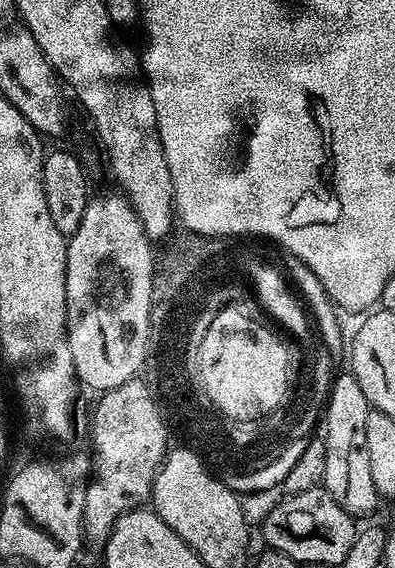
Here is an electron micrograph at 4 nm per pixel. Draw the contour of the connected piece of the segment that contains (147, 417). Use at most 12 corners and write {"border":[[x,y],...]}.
{"border":[[135,377],[94,407],[82,533],[151,498],[162,423]]}

